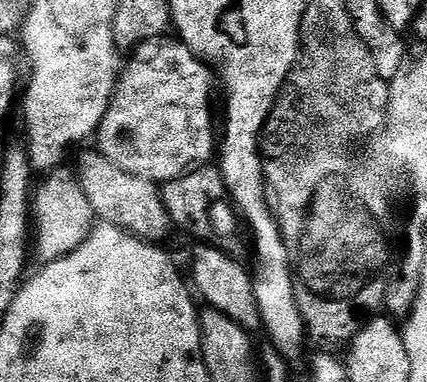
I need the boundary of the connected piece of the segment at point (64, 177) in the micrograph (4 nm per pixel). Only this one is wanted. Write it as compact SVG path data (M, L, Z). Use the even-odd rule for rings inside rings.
M55 168L47 172L42 186L32 193L32 253L39 257L39 262L55 261L67 257L76 247L88 239L95 227L96 218L77 176L66 169Z

